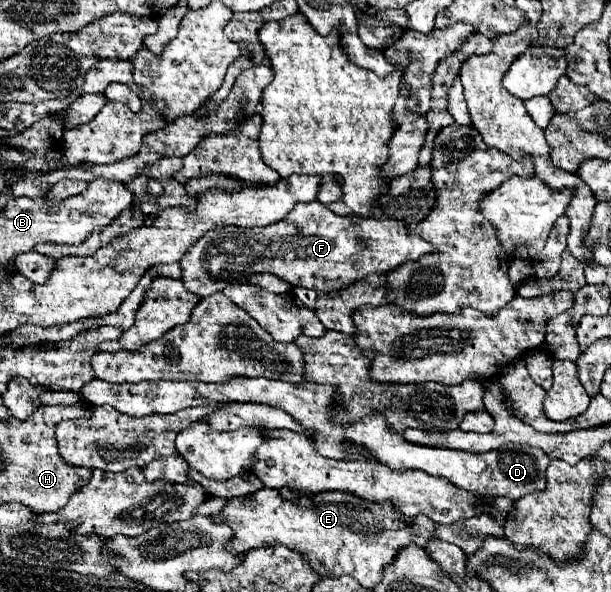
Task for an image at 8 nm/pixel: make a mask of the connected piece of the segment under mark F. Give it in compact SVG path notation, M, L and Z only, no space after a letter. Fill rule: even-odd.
M319 202L297 204L285 220L265 228L217 228L207 232L207 236L193 244L187 256L183 256L181 280L187 284L187 290L205 298L237 282L247 282L251 274L271 272L293 286L313 288L325 294L347 288L355 278L389 272L405 262L417 262L421 256L437 252L411 230L411 226L399 220L353 220L331 214L331 210Z

